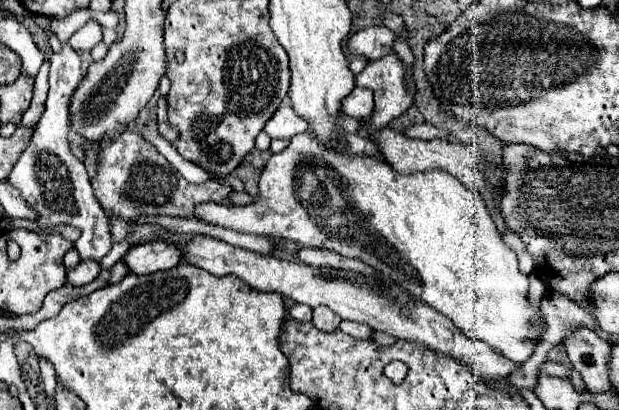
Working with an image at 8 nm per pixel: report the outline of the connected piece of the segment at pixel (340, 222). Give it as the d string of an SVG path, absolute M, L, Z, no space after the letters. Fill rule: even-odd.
M304 131L300 135L294 135L290 139L290 145L272 155L260 175L260 201L246 205L246 207L226 207L226 205L218 205L218 203L204 203L198 205L196 215L200 221L204 223L212 223L212 225L220 225L220 227L228 227L240 233L256 233L256 235L268 235L268 237L282 237L286 241L296 241L300 245L306 247L322 247L322 249L330 249L336 251L344 257L354 257L364 261L366 265L374 267L378 273L382 273L384 277L390 277L392 281L396 281L400 287L404 287L406 291L410 291L412 295L420 297L422 301L426 301L430 307L434 307L436 311L440 311L442 315L450 317L452 323L470 339L480 339L486 341L488 345L492 345L494 349L498 349L506 359L514 361L514 363L524 363L532 353L534 347L528 345L528 339L540 339L540 333L532 329L532 321L540 319L540 311L528 307L526 295L528 295L528 277L520 273L518 263L516 263L516 253L512 249L508 249L494 225L494 221L490 219L490 213L486 209L486 205L482 197L474 191L470 191L466 185L462 185L452 173L446 173L444 169L432 169L432 171L424 171L424 173L398 173L390 163L386 163L382 157L370 157L370 155L354 155L348 153L344 149L336 149L330 147L328 143L322 143L318 139L314 139L314 135L310 131Z

